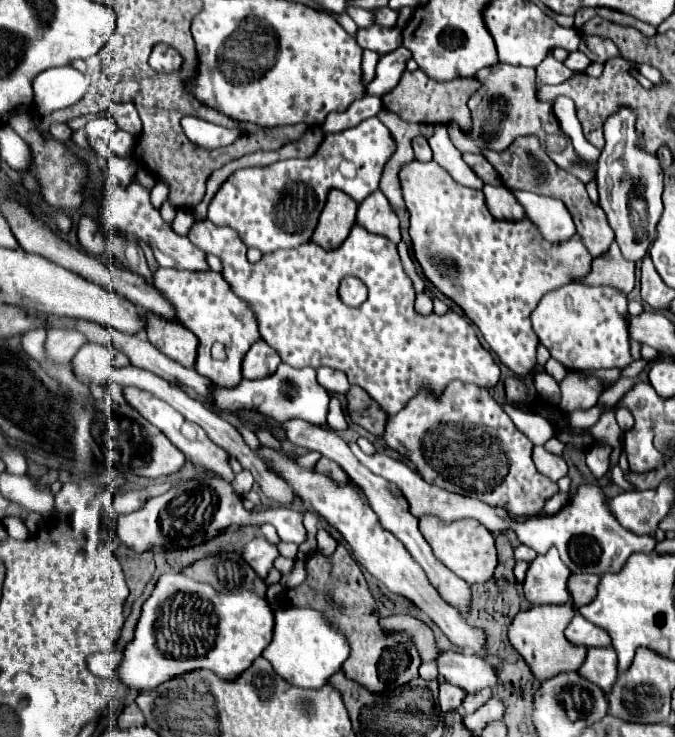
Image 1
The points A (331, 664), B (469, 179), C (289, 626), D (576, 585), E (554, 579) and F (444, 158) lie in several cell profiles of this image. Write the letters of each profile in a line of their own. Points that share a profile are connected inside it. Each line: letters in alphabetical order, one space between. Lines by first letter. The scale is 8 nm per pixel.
A C
B F
D
E

